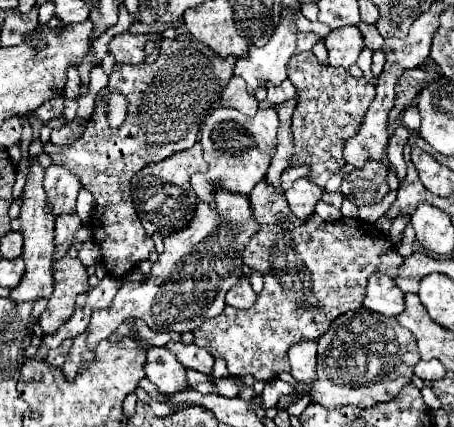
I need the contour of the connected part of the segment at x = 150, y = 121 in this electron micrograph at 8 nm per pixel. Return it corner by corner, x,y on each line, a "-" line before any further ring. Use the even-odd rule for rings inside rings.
181,34
177,40
163,40
159,44
159,56
151,64
143,64
143,68
113,68
113,74
109,76
109,88
103,88
97,94
95,112
87,120
83,134
79,140
75,140
69,146
55,146
55,144
43,144
43,152
51,156
53,164
67,166
79,180
85,190
89,190
95,198
95,216
93,216
93,238
101,248
103,266
111,274
111,254
151,254
153,240
141,226
141,220
133,208
131,200
131,188
129,180
147,164
159,162
175,152
187,150
197,142
201,120
211,112
211,106
219,100
223,88
227,86
229,78
233,76
235,60
219,60
215,52
211,52
205,44
199,44
187,34
-
111,92
119,92
127,98
127,118
119,128
111,128
105,118
103,110
103,98
107,98

